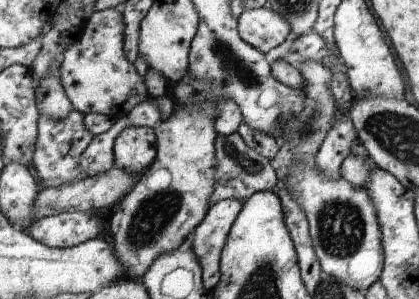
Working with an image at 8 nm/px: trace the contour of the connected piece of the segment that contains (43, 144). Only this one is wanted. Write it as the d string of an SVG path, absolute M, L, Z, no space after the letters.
M77 110L59 120L40 115L39 139L36 142L36 152L32 156L32 166L42 184L49 185L47 187L77 183L89 177L88 172L80 167L80 156L89 146L93 136L84 127L83 119L84 114Z

